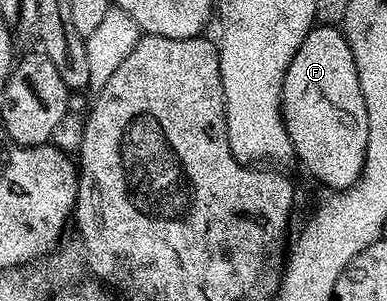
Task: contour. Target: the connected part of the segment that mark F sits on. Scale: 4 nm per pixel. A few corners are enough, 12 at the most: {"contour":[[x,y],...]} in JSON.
{"contour":[[342,29],[285,72],[297,162],[334,192],[365,164],[369,112]]}

